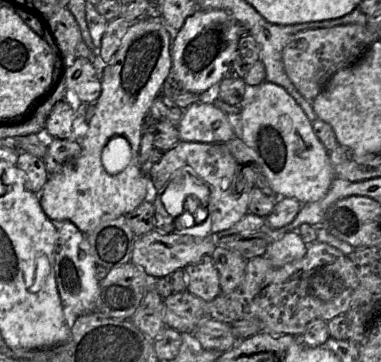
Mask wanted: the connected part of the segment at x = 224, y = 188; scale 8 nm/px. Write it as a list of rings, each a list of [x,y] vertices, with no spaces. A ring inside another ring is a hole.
[[[179,141],[167,150],[161,160],[149,170],[149,178],[152,180],[159,196],[164,193],[171,181],[172,174],[184,166],[193,168],[198,177],[209,187],[208,203],[206,207],[202,206],[208,214],[201,225],[181,228],[174,232],[190,234],[195,238],[204,239],[229,229],[248,213],[251,189],[255,186],[255,173],[250,166],[237,163],[226,144]]]

